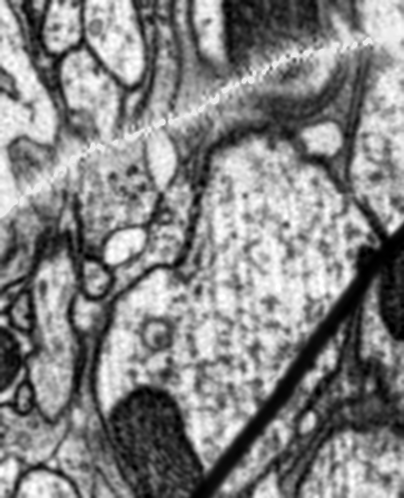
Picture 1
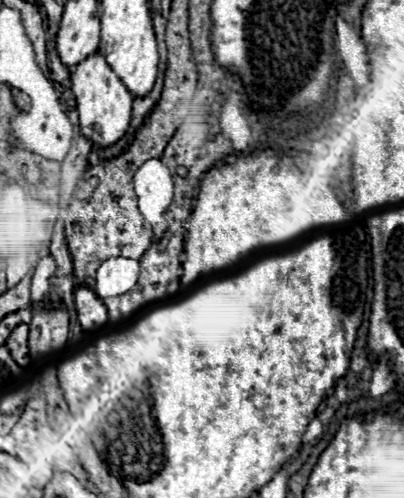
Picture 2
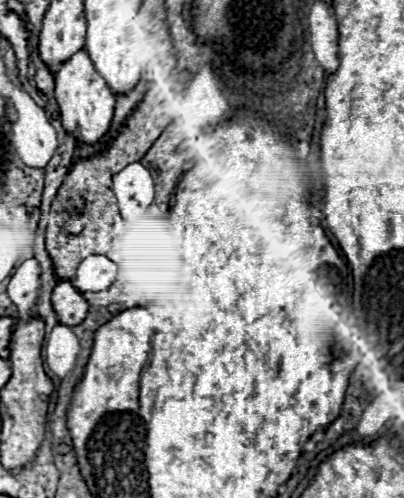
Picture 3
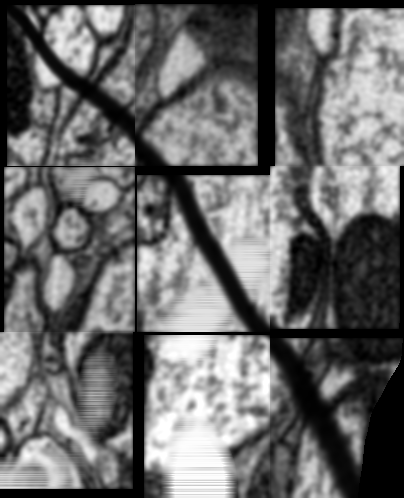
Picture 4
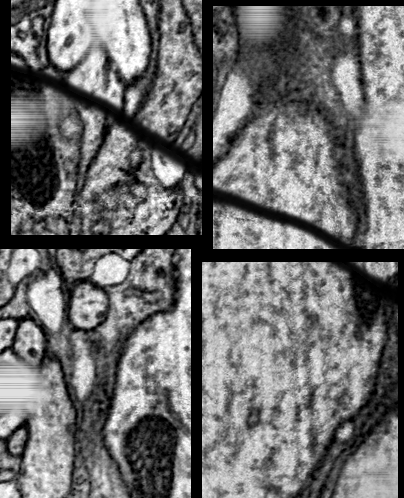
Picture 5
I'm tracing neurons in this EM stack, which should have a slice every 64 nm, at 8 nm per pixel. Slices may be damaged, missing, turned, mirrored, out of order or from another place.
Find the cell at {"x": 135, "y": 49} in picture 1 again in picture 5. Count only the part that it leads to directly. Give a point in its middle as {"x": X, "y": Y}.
{"x": 119, "y": 19}

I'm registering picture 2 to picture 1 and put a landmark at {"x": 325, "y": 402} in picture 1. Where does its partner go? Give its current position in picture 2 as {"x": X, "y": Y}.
{"x": 333, "y": 412}

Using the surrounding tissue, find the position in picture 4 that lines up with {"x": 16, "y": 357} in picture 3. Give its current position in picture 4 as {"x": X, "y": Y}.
{"x": 10, "y": 285}

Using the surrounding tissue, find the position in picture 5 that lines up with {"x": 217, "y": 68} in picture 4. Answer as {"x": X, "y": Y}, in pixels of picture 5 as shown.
{"x": 265, "y": 127}

